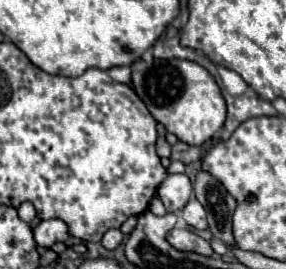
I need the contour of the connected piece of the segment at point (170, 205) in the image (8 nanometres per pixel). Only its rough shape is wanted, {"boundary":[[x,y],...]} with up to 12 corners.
{"boundary":[[168,175],[158,189],[166,211],[180,213],[190,195],[188,175]]}

